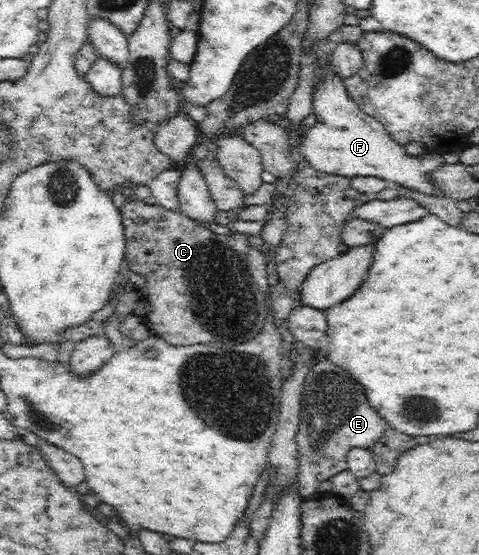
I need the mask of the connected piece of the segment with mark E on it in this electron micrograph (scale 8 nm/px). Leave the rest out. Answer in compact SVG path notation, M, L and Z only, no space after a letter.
M331 361L311 365L301 399L301 415L295 441L298 449L298 474L295 488L303 499L317 492L321 481L347 470L347 454L353 448L370 448L385 433L388 421L381 417L365 397L359 381Z

